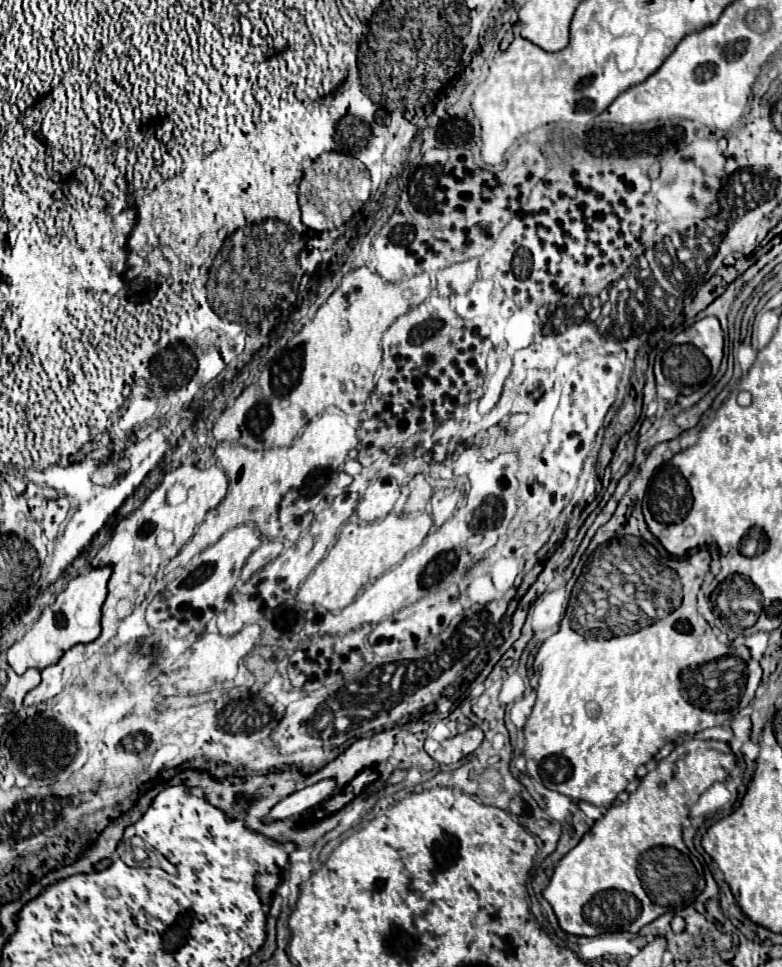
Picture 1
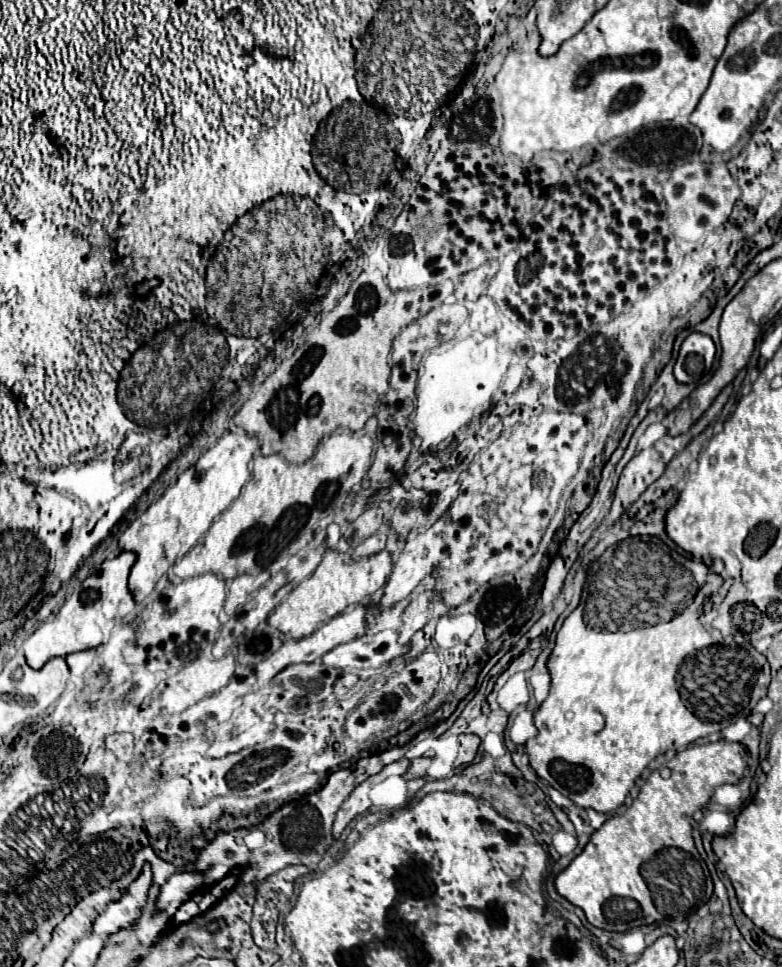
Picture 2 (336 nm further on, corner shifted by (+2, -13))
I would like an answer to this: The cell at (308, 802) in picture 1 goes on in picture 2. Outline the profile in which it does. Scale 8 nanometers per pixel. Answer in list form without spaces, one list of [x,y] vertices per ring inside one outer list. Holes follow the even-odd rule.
[[[181,872],[181,874],[173,874],[159,890],[157,896],[157,910],[165,910],[171,902],[183,902],[187,896],[191,896],[201,884],[205,882],[205,878],[199,872]]]

